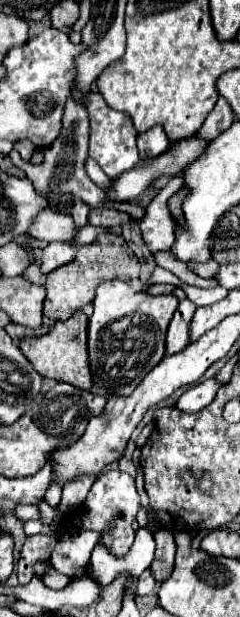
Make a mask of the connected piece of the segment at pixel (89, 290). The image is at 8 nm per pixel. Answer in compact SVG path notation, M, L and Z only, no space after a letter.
M110 232L98 234L92 244L78 246L76 258L70 264L60 266L46 276L44 314L54 322L68 320L68 316L72 316L76 310L84 308L86 304L90 304L94 300L94 290L98 288L100 282L114 280L114 278L128 282L128 280L138 278L138 272L140 272L140 264L122 236L116 236Z

